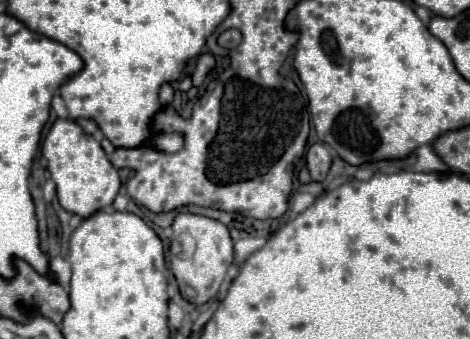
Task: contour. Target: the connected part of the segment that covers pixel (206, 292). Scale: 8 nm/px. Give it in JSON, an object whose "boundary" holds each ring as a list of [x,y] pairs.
{"boundary":[[[177,214],[173,222],[173,240],[169,248],[169,262],[179,284],[181,296],[191,304],[205,304],[217,294],[217,286],[223,282],[229,264],[233,262],[233,242],[225,224],[195,216],[195,214]]]}

